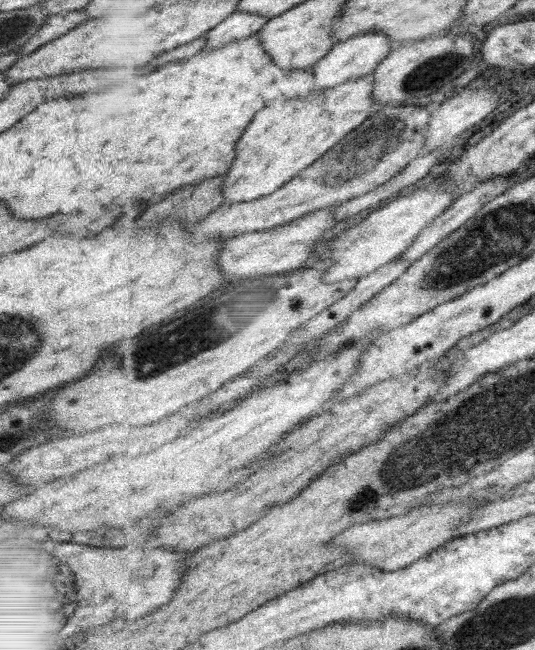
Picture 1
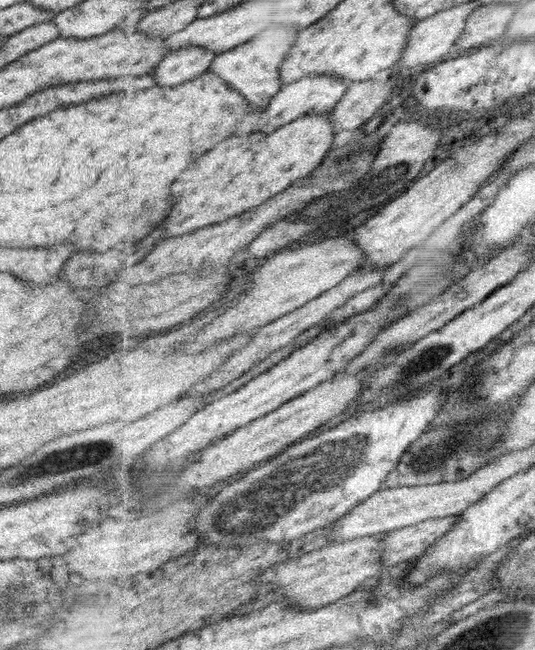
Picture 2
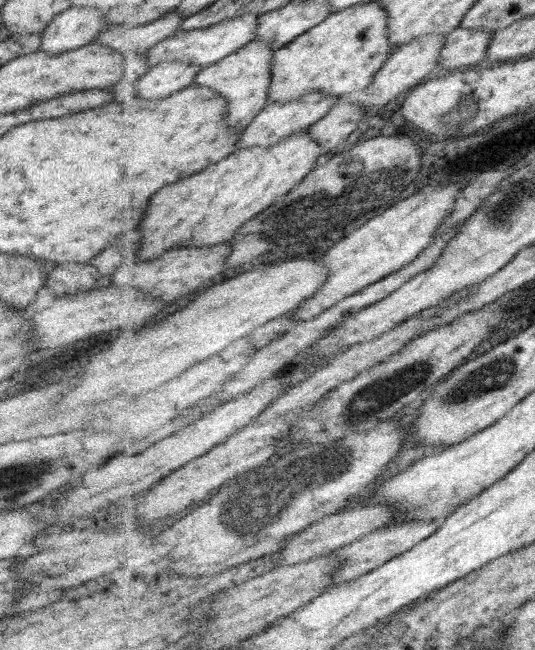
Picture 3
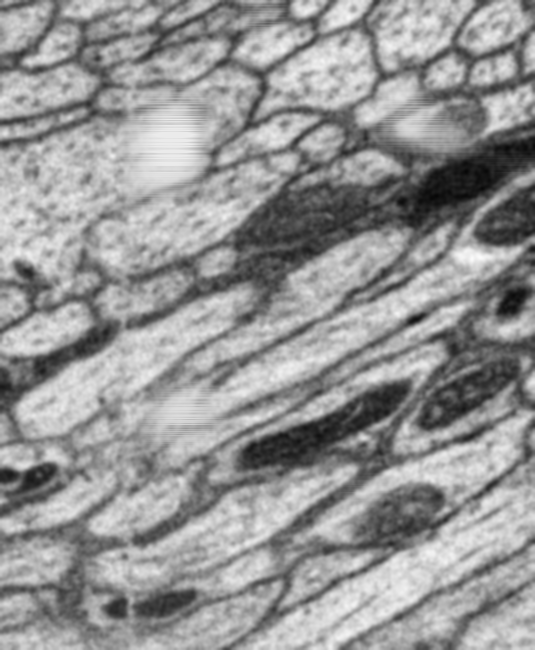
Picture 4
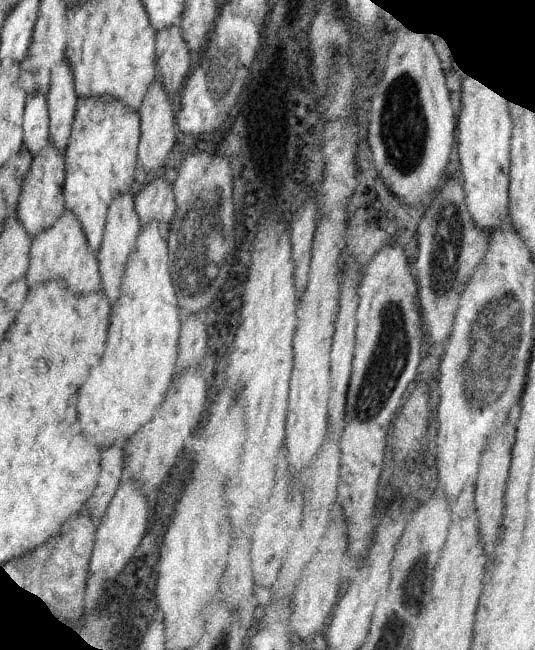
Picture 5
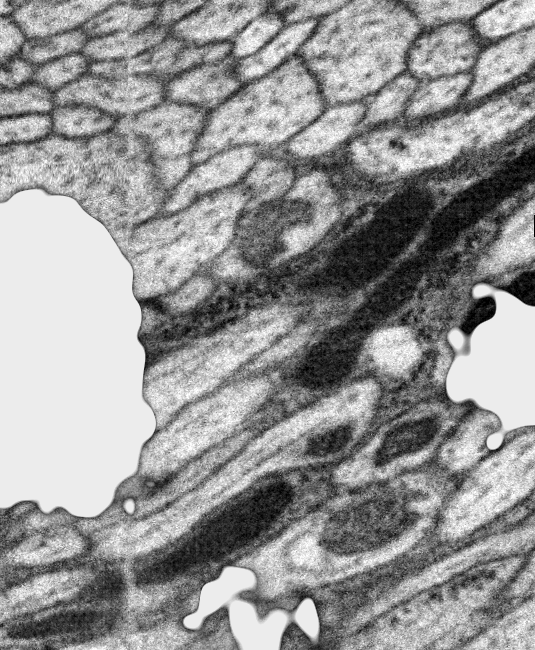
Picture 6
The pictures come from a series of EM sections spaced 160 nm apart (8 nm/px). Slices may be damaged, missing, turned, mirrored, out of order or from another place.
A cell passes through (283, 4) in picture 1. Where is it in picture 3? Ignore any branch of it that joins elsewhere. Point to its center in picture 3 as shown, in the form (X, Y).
(202, 47)

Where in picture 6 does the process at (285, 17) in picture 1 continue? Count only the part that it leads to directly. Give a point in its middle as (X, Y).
(173, 129)

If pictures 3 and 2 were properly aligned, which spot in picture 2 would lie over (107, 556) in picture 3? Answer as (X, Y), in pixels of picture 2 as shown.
(106, 562)

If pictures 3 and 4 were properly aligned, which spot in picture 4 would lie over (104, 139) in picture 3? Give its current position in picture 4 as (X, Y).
(106, 141)

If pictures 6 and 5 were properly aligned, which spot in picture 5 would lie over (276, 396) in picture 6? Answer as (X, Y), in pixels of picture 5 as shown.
(328, 363)

